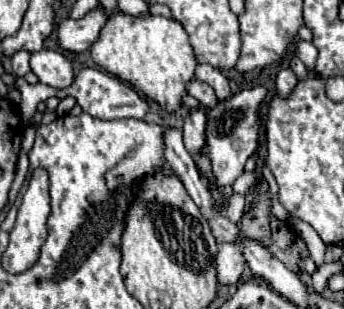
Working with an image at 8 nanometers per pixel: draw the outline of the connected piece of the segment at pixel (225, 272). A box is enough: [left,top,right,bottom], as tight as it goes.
[216,243,244,285]

